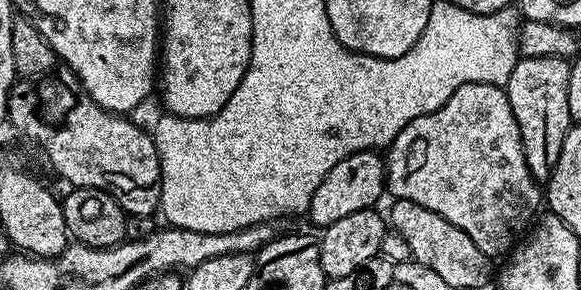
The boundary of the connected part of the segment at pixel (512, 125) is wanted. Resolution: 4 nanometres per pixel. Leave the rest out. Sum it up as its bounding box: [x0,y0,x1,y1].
[384,85,544,257]

